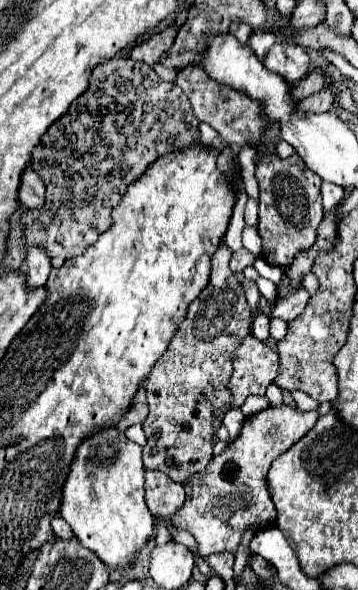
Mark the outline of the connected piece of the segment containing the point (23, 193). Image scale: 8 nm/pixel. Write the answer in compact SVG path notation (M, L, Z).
M27 167L23 171L21 189L19 189L19 201L21 201L23 207L29 207L29 209L45 207L45 183L37 175L37 171L33 171L31 167Z

